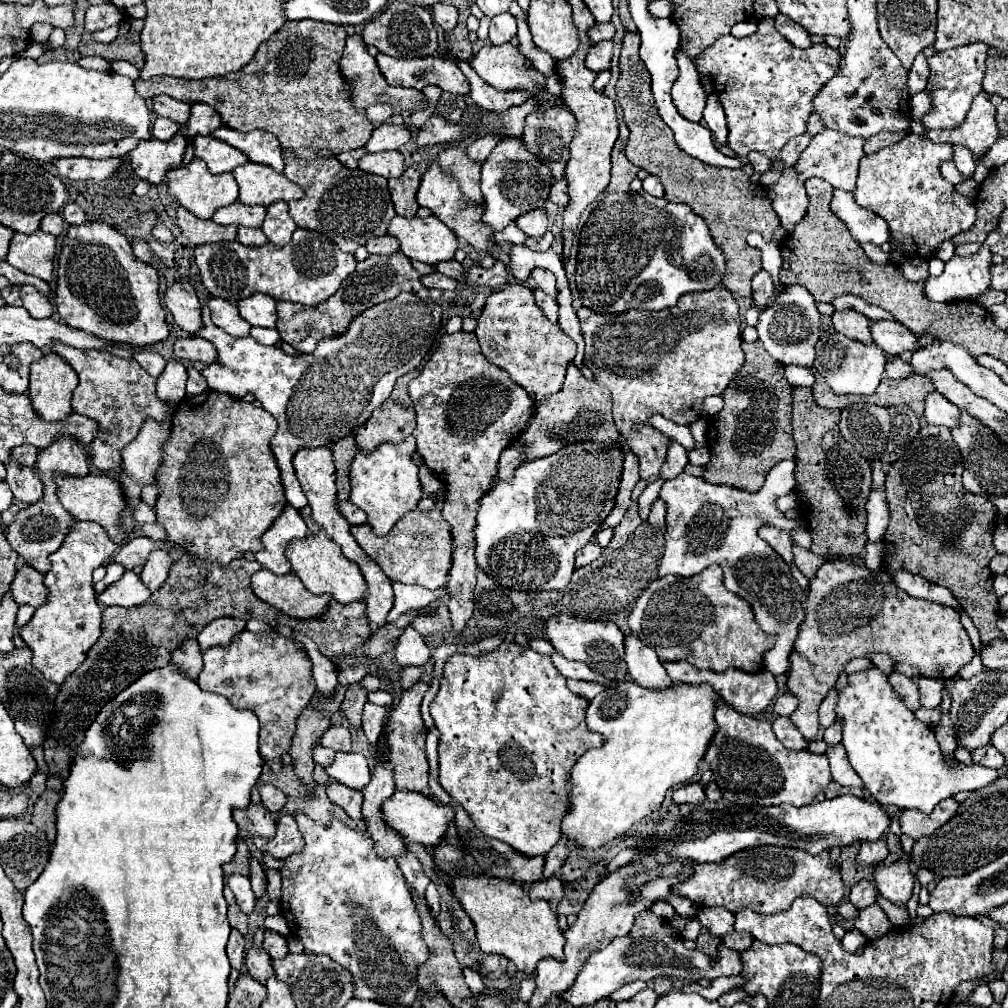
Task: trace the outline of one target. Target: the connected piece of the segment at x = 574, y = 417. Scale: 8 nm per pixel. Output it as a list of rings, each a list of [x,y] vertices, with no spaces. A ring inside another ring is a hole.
[[[570,364],[562,390],[544,398],[538,404],[538,408],[532,416],[532,422],[528,422],[528,428],[520,436],[520,442],[526,446],[526,460],[554,454],[574,442],[592,440],[592,442],[616,444],[620,434],[610,416],[610,408],[612,408],[612,402],[610,402],[608,390],[604,386],[600,386],[598,382],[586,380],[584,374],[580,372],[580,368]]]

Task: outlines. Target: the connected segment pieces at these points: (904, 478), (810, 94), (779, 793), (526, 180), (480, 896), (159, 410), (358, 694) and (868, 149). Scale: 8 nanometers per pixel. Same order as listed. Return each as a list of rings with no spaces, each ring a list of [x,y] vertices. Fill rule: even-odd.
[[[922,424],[916,440],[886,474],[892,518],[884,534],[886,552],[882,566],[891,576],[902,568],[948,588],[972,618],[982,644],[988,646],[994,640],[1004,640],[1004,632],[996,626],[1002,612],[994,596],[994,574],[990,570],[990,560],[996,554],[992,544],[994,506],[988,498],[964,490],[962,470],[960,450],[950,430]],[[956,550],[964,550],[972,558],[960,558]]]
[[[766,16],[766,18],[760,18],[758,30],[752,36],[748,36],[748,38],[720,36],[696,60],[698,72],[712,78],[714,92],[724,106],[724,112],[728,118],[728,130],[730,130],[730,134],[728,134],[730,150],[736,152],[738,158],[746,158],[748,152],[758,150],[772,160],[772,168],[762,176],[762,182],[760,182],[762,186],[772,186],[772,184],[776,184],[776,180],[780,180],[780,176],[784,172],[784,166],[780,164],[780,150],[792,136],[806,132],[808,116],[812,114],[812,100],[822,90],[822,86],[828,80],[832,80],[832,76],[838,74],[840,58],[842,58],[840,52],[830,48],[828,44],[816,44],[806,50],[800,50],[800,48],[796,50],[796,46],[788,44],[788,40],[784,40],[784,36],[780,36],[780,32],[774,26],[774,18]]]
[[[728,704],[716,706],[714,720],[718,730],[710,740],[704,762],[708,762],[714,782],[726,800],[756,806],[778,806],[784,802],[808,806],[816,800],[816,794],[832,782],[826,754],[784,748],[774,736],[770,722],[738,714]]]
[[[502,138],[502,142],[496,144],[496,148],[490,152],[486,162],[482,164],[482,194],[486,202],[486,212],[484,212],[484,224],[490,224],[496,232],[504,230],[506,224],[520,214],[528,210],[542,208],[550,186],[552,186],[552,176],[540,160],[536,160],[530,152],[526,152],[524,144],[516,138]]]
[[[472,872],[456,874],[452,880],[452,892],[462,902],[466,914],[476,926],[476,938],[482,952],[502,954],[516,964],[520,972],[532,974],[536,964],[544,958],[564,960],[564,932],[558,928],[556,914],[548,902],[532,902],[522,884],[510,880],[490,880],[486,876],[474,876]]]
[[[54,342],[50,352],[68,362],[80,378],[74,390],[72,410],[76,414],[94,418],[100,424],[96,440],[88,446],[90,460],[98,470],[114,470],[120,466],[120,450],[138,434],[146,418],[166,420],[168,406],[156,396],[156,378],[150,376],[136,360],[122,360],[100,350],[78,350],[62,342]]]
[[[356,682],[348,688],[348,692],[344,696],[344,702],[342,702],[342,712],[346,714],[346,720],[352,728],[360,728],[364,704],[366,704],[366,690]]]
[[[902,130],[902,132],[880,132],[880,134],[876,134],[876,136],[872,136],[872,138],[866,140],[866,144],[864,144],[864,154],[872,154],[872,152],[876,152],[876,150],[880,150],[880,148],[892,146],[892,144],[896,144],[898,140],[902,140],[904,136],[906,136],[904,130]]]

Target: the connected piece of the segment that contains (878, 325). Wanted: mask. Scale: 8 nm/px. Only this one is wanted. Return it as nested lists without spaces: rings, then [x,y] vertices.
[[[870,322],[872,338],[874,342],[888,354],[888,356],[900,356],[902,352],[916,350],[918,338],[912,330],[902,326],[900,322]]]

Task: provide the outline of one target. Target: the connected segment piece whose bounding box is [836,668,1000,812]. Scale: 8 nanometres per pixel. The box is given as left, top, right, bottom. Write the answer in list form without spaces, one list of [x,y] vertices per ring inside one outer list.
[[[870,668],[870,670],[848,676],[848,686],[844,690],[840,690],[836,714],[844,720],[842,744],[846,746],[848,760],[850,760],[852,768],[856,770],[856,774],[862,778],[864,788],[882,806],[894,804],[904,810],[918,808],[922,812],[932,812],[932,808],[938,802],[942,802],[958,792],[964,792],[964,790],[984,788],[986,784],[992,784],[1000,776],[998,770],[984,768],[978,764],[972,764],[972,766],[966,766],[962,762],[956,766],[946,764],[944,756],[938,748],[938,742],[934,738],[934,730],[914,718],[914,714],[902,704],[900,696],[892,690],[892,686],[888,684],[888,678],[878,668]]]

